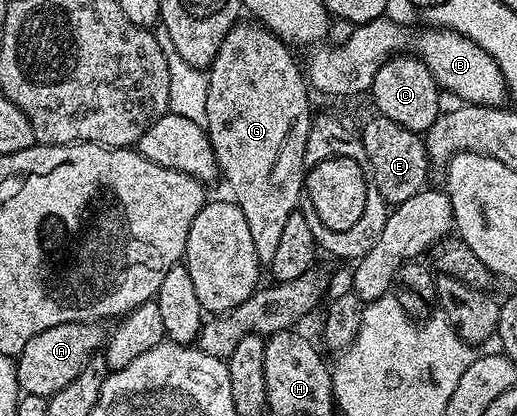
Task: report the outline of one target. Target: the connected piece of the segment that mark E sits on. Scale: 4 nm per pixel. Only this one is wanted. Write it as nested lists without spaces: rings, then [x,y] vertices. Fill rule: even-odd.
[[[376,113],[374,117],[361,129],[365,156],[369,160],[369,178],[377,184],[377,192],[381,192],[388,207],[394,208],[409,200],[409,196],[417,196],[417,192],[428,185],[427,143],[409,128],[401,128],[397,120],[389,120],[380,113]]]

